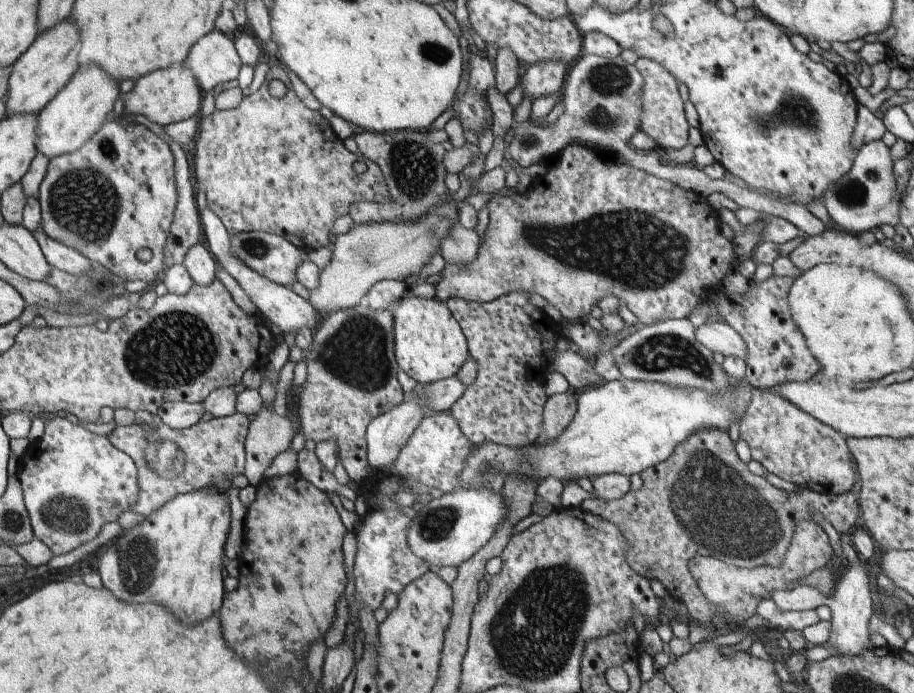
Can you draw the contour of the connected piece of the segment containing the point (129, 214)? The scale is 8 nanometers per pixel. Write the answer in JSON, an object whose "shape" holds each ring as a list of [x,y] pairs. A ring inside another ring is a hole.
{"shape":[[[120,118],[106,120],[101,130],[81,148],[49,160],[37,196],[41,204],[41,226],[48,238],[80,252],[94,264],[102,264],[125,283],[141,280],[153,287],[154,280],[166,266],[166,242],[177,212],[176,166],[172,146],[142,124],[134,123],[132,119],[130,124],[122,124]],[[138,250],[150,250],[150,260],[138,260]]]}

